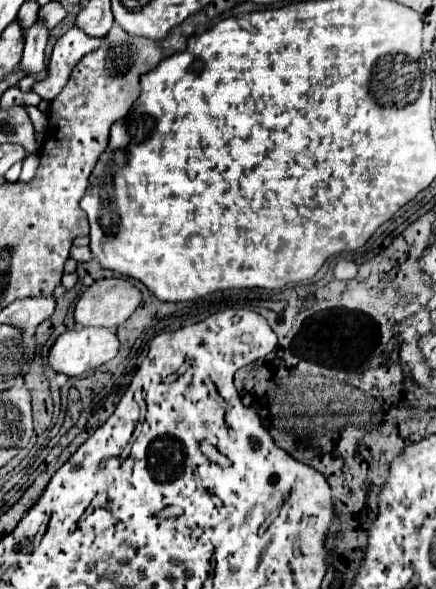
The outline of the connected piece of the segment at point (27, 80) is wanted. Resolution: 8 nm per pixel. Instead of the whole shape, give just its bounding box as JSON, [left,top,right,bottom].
[18,59,49,92]

